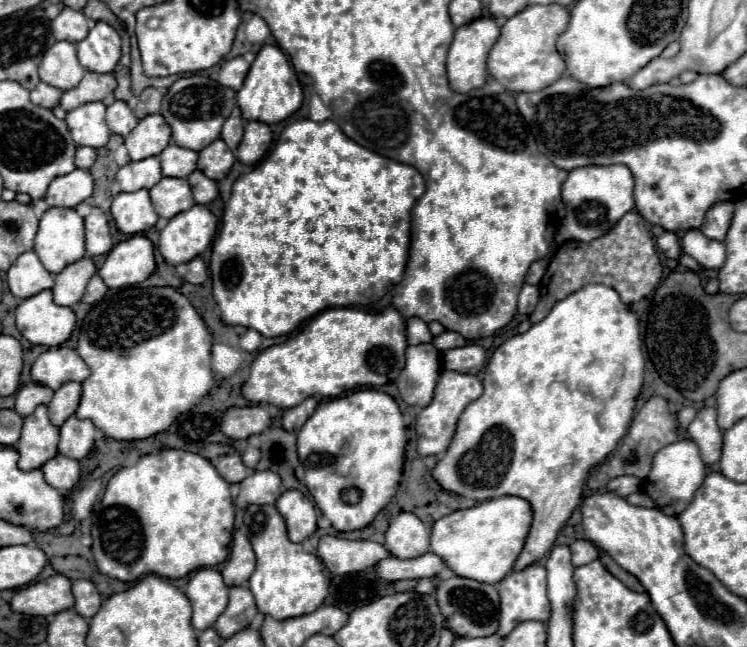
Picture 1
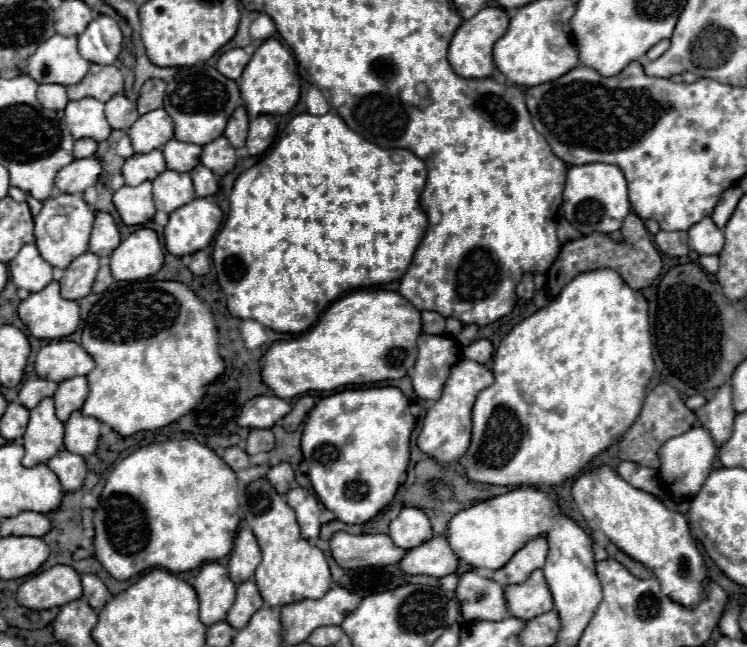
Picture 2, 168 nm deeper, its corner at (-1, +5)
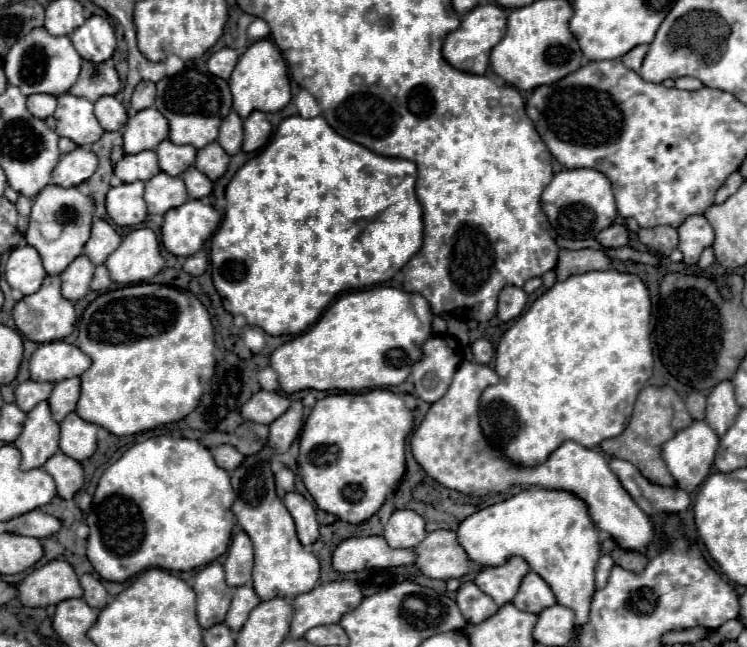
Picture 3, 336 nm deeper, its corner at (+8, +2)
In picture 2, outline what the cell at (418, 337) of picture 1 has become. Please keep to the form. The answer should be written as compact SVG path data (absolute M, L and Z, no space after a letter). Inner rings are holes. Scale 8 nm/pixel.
M424 311L422 313L422 323L424 323L424 333L440 335L440 333L444 333L446 319L440 313L436 313L436 311Z

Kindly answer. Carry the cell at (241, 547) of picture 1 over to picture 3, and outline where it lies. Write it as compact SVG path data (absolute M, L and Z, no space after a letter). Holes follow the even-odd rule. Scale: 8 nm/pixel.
M237 532L233 536L223 568L225 568L225 580L229 586L245 586L251 582L253 546L245 532Z

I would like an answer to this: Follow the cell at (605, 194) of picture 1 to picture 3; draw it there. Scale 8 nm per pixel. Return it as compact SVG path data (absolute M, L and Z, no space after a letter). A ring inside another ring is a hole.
M593 168L557 172L551 184L543 190L541 204L555 232L571 240L595 238L603 228L613 224L613 220L617 218L617 206L615 206L611 182L603 172Z

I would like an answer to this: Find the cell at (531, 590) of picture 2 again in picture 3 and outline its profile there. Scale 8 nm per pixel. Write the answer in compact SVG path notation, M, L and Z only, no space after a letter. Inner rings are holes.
M529 572L523 578L521 588L519 588L517 596L513 598L515 608L519 608L523 612L531 612L531 614L539 614L541 610L545 610L545 608L549 608L553 604L555 604L555 596L553 596L551 588L535 572Z

